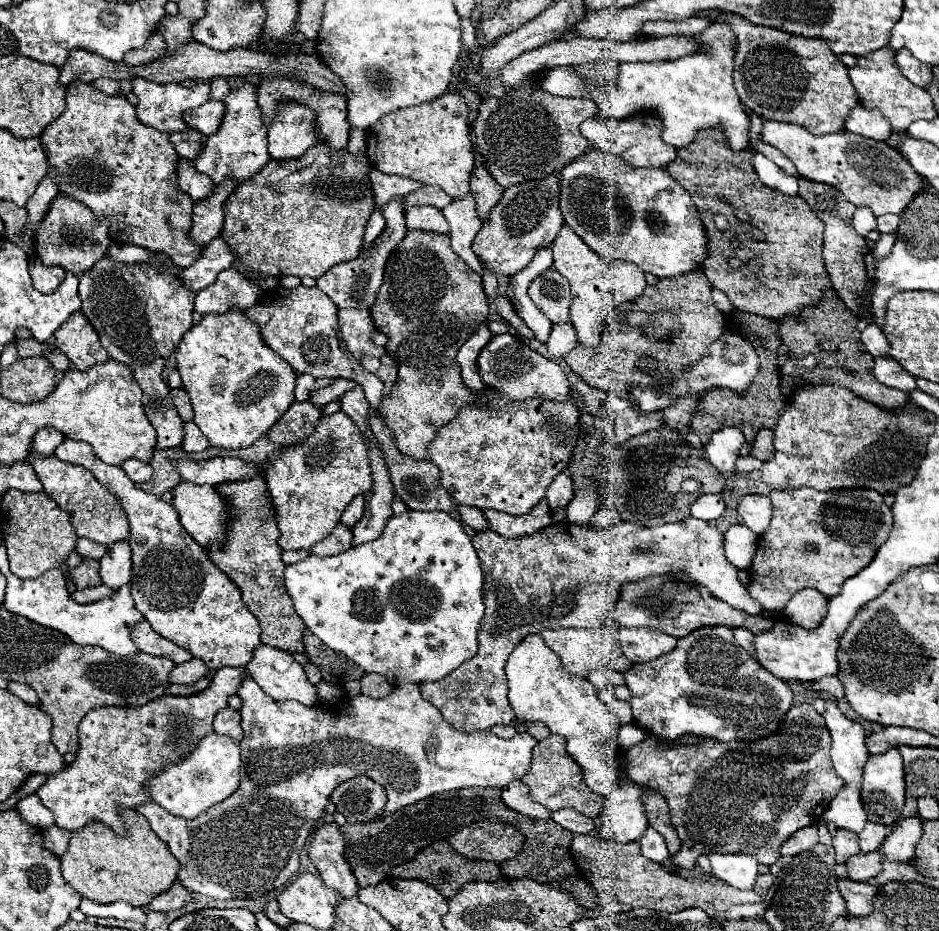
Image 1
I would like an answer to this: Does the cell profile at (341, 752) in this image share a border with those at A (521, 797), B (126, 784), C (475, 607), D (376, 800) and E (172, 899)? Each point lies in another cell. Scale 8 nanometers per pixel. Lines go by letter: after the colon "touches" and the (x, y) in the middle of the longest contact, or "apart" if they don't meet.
A: touches (510, 782)
B: touches (240, 682)
C: touches (406, 682)
D: touches (369, 778)
E: touches (183, 884)

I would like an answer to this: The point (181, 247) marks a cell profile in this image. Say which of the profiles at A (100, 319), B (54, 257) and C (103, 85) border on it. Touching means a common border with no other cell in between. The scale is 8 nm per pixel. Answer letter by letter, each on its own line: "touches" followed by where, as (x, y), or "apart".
A: touches (170, 257)
B: touches (90, 211)
C: touches (102, 92)

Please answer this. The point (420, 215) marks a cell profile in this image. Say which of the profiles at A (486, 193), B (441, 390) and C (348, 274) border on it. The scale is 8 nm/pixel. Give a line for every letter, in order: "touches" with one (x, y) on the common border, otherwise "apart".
A: apart
B: touches (428, 230)
C: touches (405, 219)

